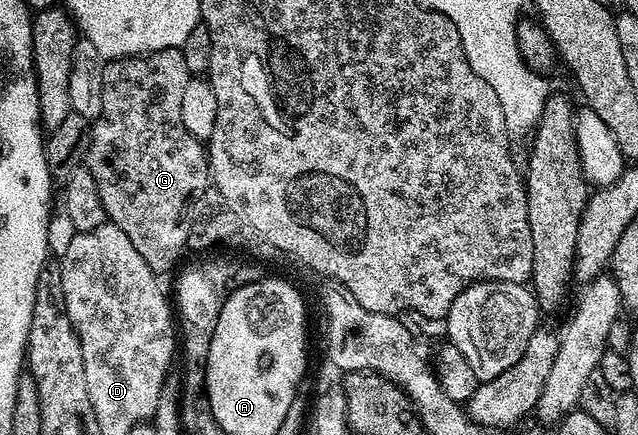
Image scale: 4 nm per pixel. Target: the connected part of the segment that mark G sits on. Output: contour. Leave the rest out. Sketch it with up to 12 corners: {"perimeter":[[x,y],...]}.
{"perimeter":[[178,48],[105,61],[82,159],[158,276],[210,186]]}

